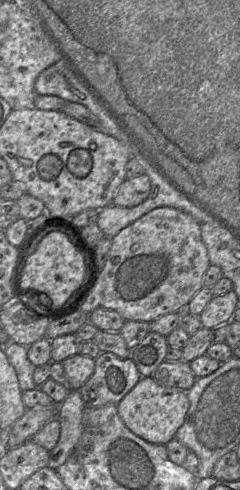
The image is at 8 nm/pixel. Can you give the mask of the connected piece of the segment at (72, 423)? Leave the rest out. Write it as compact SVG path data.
M70 390L58 406L57 419L60 423L60 437L49 453L47 467L56 470L73 452L82 434L82 418L86 404L79 390Z

